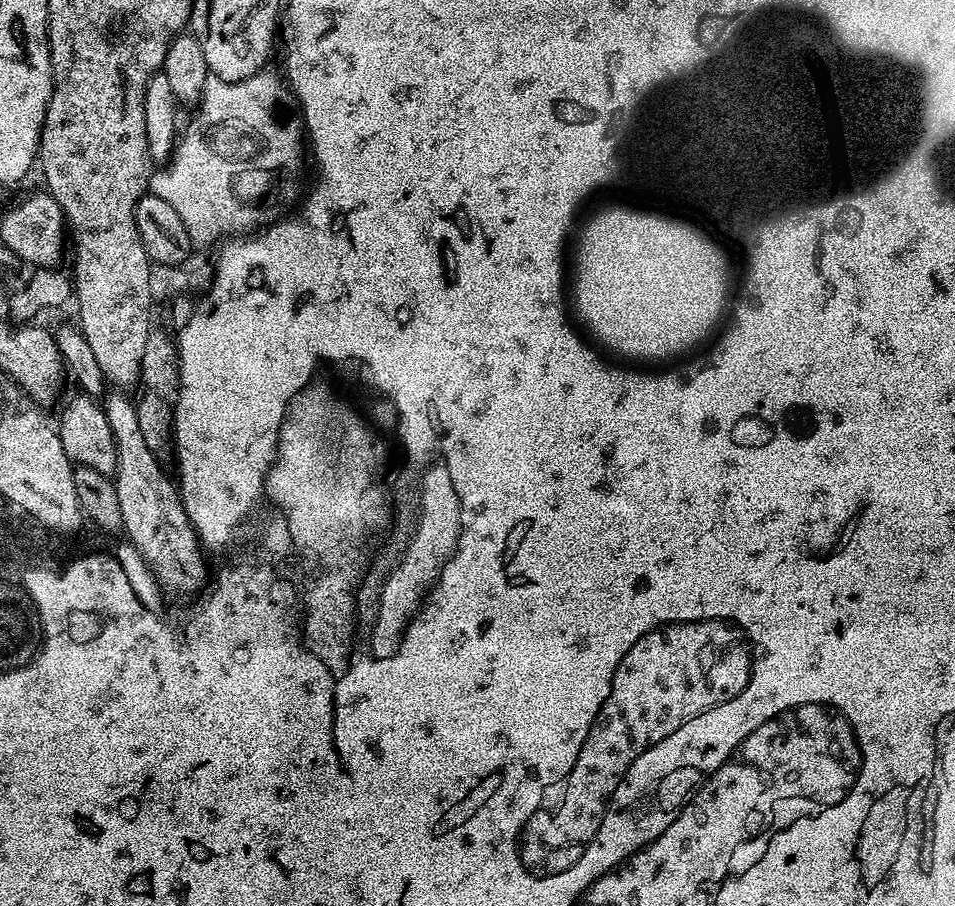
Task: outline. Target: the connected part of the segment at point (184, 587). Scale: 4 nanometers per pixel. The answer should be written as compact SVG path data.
M112 390L102 400L106 422L110 422L110 430L116 439L114 483L118 506L122 510L123 531L128 532L129 542L148 563L145 564L147 571L152 573L161 589L165 593L173 592L176 596L188 596L198 591L204 583L209 583L209 561L180 502L177 485L168 481L165 469L151 454L142 438L135 403L124 396L127 395L123 391Z

